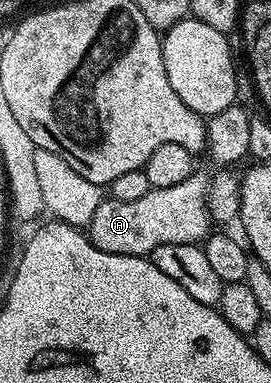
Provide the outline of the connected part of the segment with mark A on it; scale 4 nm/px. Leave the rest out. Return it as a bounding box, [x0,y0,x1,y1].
[88,184,212,257]

